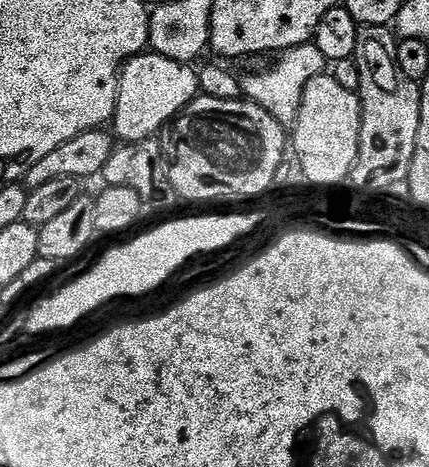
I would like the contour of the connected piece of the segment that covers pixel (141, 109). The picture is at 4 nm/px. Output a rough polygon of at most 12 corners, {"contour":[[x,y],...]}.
{"contour":[[153,52],[119,73],[123,143],[155,137],[200,92],[197,69]]}

